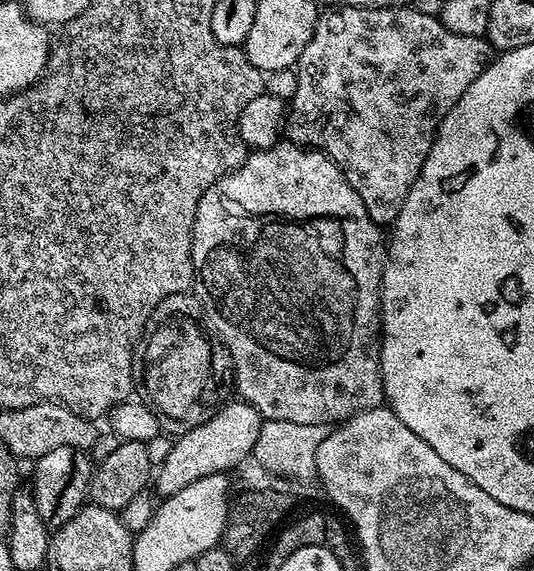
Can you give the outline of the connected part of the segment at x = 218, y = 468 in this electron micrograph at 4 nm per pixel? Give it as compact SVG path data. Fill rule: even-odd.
M235 402L229 407L221 406L205 423L185 431L173 442L166 461L158 464L154 471L157 496L167 497L178 493L202 477L231 472L231 467L238 466L247 455L249 458L255 452L262 416L250 404Z

